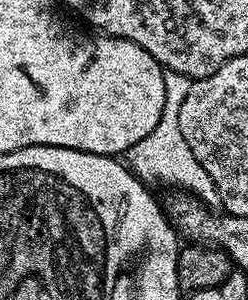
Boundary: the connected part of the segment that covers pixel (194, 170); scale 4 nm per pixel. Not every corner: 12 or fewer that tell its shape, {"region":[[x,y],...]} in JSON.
{"region":[[165,70],[162,120],[127,150],[145,184],[192,194],[209,208],[220,194],[178,128],[193,79]]}

